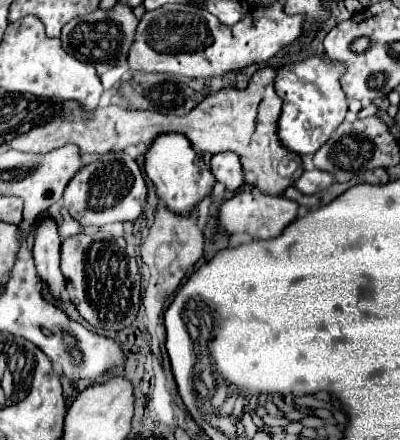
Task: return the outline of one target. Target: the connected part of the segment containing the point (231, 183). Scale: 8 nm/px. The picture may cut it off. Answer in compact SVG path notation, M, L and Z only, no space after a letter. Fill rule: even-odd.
M225 151L225 153L217 153L211 157L209 161L209 169L215 175L215 179L219 183L223 183L229 191L235 191L241 187L243 183L243 173L241 173L241 161L235 153Z

